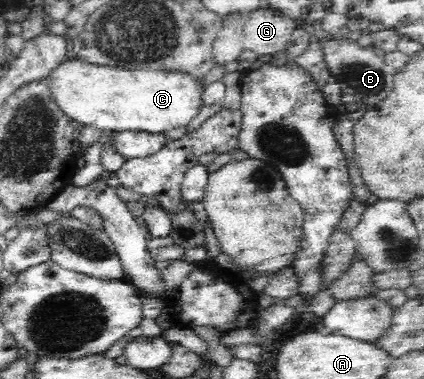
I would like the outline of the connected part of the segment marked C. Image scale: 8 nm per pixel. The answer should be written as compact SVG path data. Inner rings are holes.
M73 55L57 65L47 80L61 111L84 126L97 127L108 134L129 131L165 135L173 129L187 128L205 105L203 79L185 72L98 67Z

